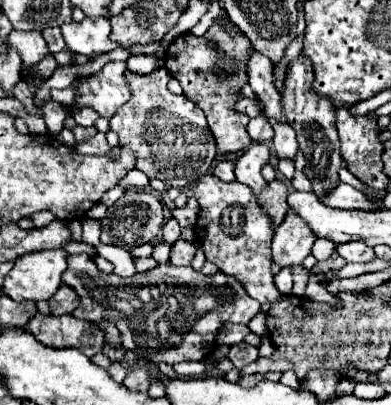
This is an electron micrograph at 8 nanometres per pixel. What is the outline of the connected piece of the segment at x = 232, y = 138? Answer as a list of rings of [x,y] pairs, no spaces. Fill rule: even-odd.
[[[212,26],[202,38],[196,38],[190,32],[182,34],[166,50],[164,62],[168,72],[182,84],[186,98],[190,98],[196,106],[204,110],[208,118],[208,128],[212,130],[220,156],[242,154],[248,150],[252,142],[246,132],[246,124],[250,118],[246,114],[234,112],[234,104],[240,100],[238,90],[248,82],[246,60],[250,50],[252,50],[250,40],[236,26],[230,26],[230,30]],[[208,38],[218,42],[220,52],[214,52],[208,48]]]

